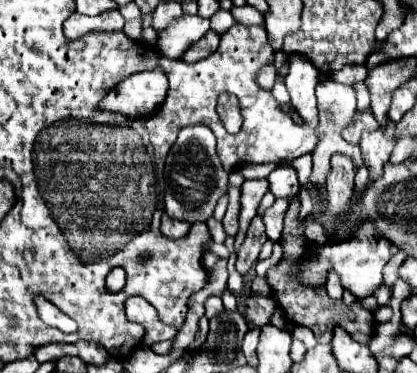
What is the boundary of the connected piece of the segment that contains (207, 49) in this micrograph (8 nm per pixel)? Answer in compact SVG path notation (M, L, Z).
M209 30L199 42L195 42L195 44L183 54L183 60L189 62L189 64L193 64L193 62L197 62L197 60L203 60L205 56L213 54L213 52L217 50L217 46L219 46L219 34L213 32L213 30Z

